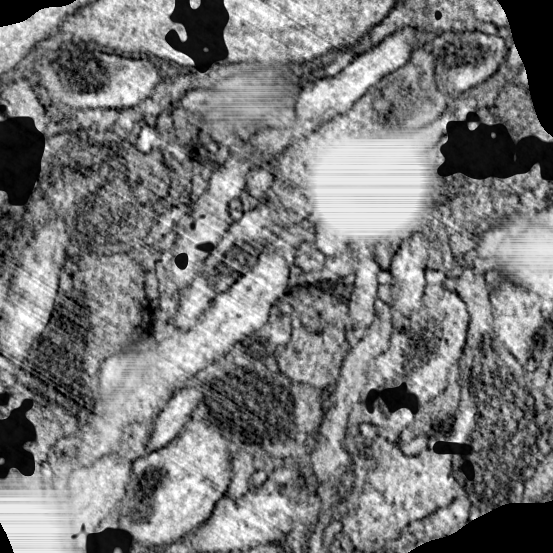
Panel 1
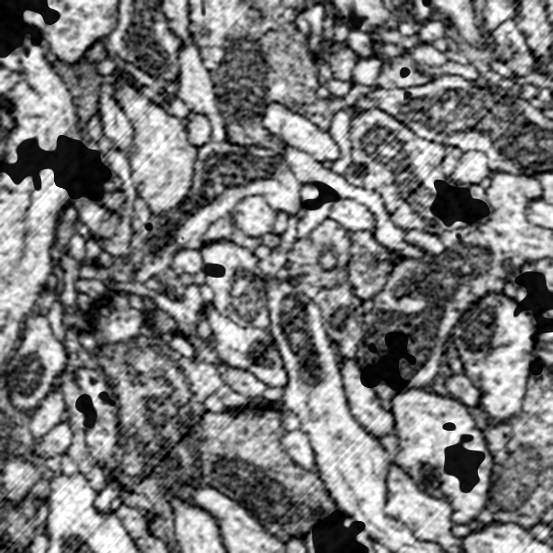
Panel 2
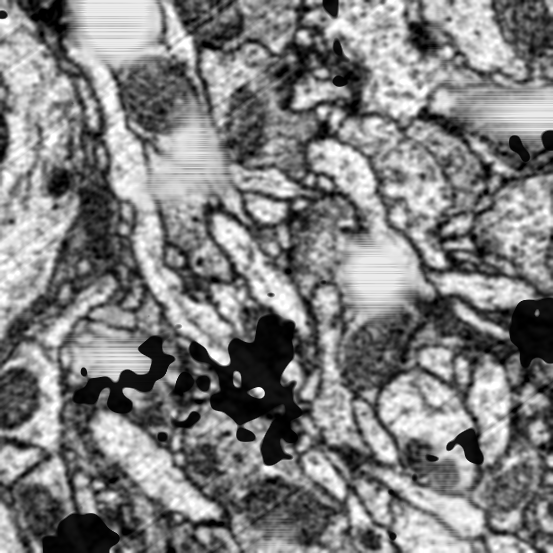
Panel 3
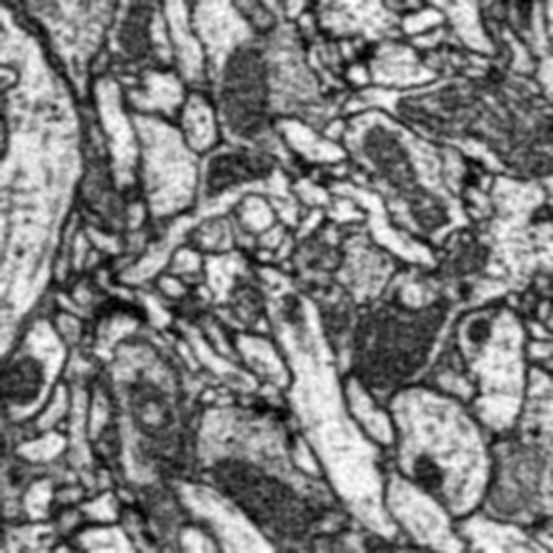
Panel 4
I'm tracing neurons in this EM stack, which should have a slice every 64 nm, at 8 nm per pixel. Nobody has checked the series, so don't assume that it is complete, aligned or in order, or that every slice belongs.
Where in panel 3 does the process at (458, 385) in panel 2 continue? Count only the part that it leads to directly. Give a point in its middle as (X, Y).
(439, 360)

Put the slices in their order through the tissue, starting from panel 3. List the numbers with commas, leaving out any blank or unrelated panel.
3, 1, 4, 2

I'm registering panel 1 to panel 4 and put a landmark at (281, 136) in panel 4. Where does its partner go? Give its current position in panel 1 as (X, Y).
(410, 232)

